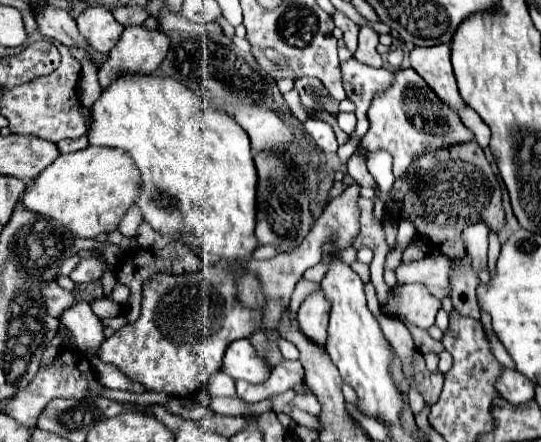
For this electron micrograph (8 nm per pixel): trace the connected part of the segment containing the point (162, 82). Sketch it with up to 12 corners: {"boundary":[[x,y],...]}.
{"boundary":[[114,78],[94,146],[130,152],[158,234],[250,258],[250,138],[174,78]]}

